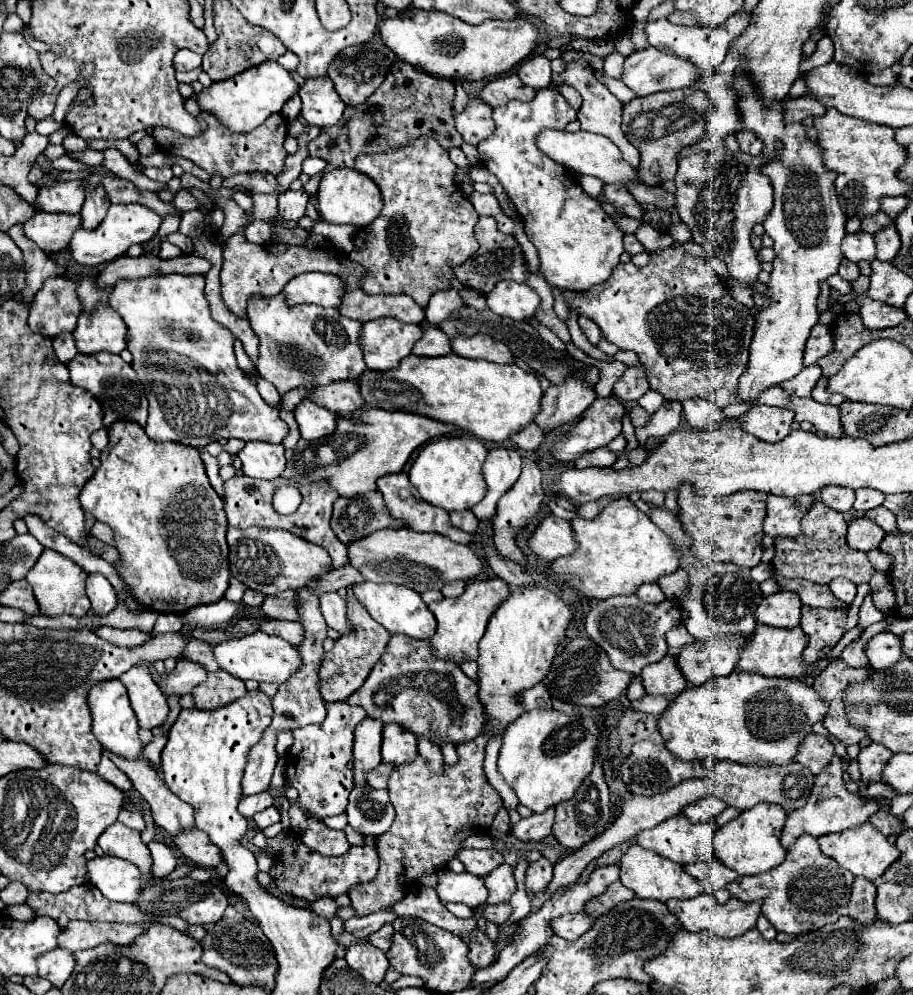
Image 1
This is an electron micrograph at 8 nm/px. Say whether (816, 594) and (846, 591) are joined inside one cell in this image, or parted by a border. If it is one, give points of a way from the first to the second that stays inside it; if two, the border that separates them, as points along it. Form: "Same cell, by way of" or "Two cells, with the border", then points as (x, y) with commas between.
Two cells, with the border (828, 586), (830, 588), (830, 591), (832, 591), (832, 595), (834, 595), (836, 599), (843, 601), (844, 603), (846, 603), (846, 605), (850, 605)

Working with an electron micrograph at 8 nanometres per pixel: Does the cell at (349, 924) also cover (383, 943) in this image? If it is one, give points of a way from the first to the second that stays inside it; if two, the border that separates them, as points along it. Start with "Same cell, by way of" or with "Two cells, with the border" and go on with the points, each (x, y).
Two cells, with the border (366, 941), (368, 935), (375, 933), (376, 931), (378, 931), (378, 929), (381, 929), (386, 923), (392, 924)

